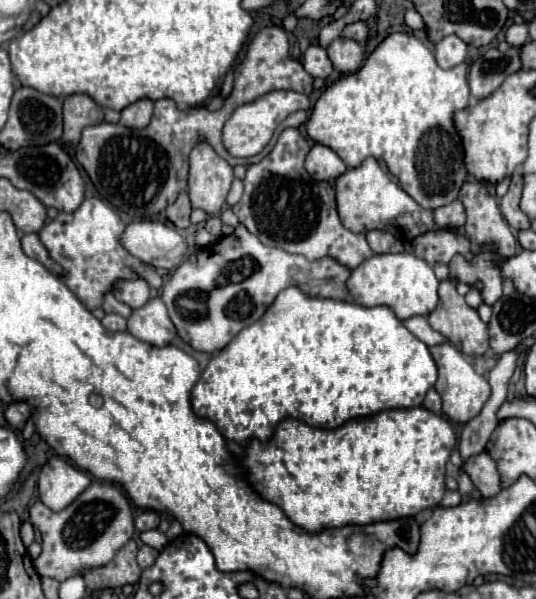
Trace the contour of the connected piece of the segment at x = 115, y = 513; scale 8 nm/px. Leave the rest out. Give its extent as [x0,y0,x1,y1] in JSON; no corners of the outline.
[29,480,135,582]

